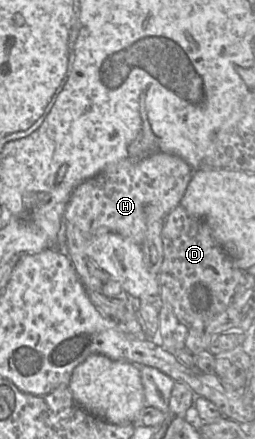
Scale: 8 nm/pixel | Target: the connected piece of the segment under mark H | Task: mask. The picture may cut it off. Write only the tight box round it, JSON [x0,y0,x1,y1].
[61,153,193,291]

